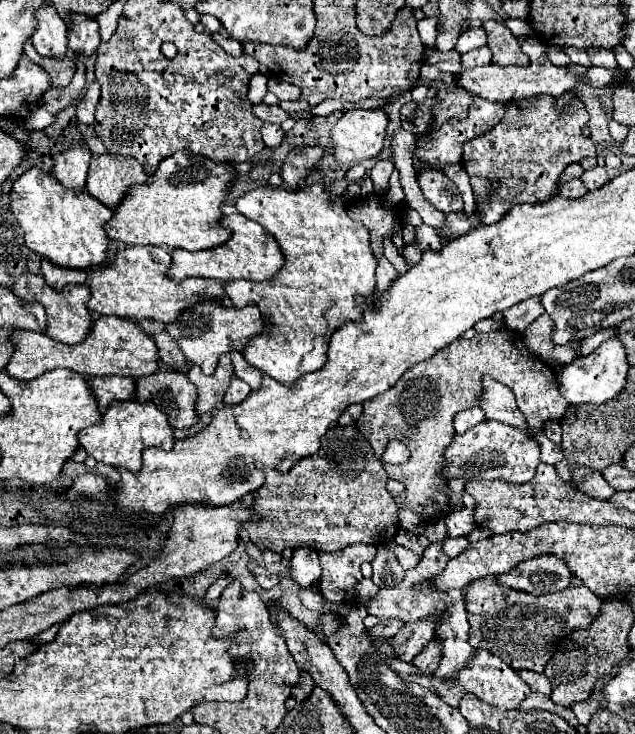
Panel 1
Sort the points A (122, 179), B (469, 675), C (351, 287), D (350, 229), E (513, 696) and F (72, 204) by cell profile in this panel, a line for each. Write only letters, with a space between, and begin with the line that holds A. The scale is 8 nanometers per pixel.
A
B E
C D
F

